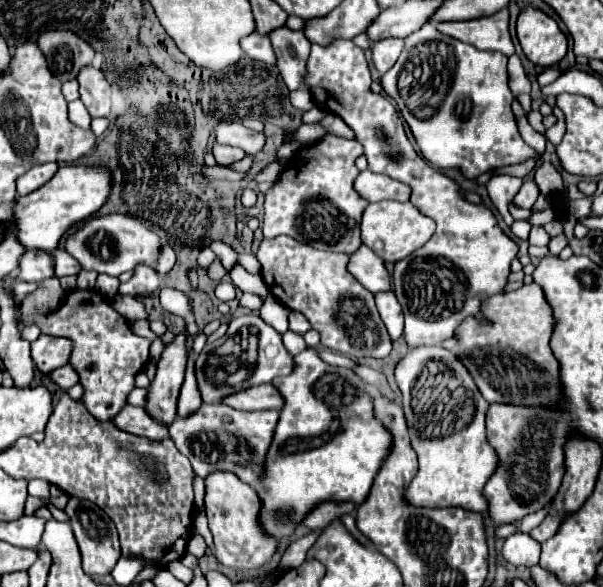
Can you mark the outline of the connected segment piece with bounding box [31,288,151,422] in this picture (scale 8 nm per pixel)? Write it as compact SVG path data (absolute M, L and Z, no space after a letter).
M71 290L63 304L45 314L33 314L31 322L39 326L43 334L63 336L73 342L69 364L79 374L83 386L81 402L95 420L109 420L127 402L127 394L133 390L135 374L149 362L149 340L133 334L129 322L113 310L113 306L97 290Z

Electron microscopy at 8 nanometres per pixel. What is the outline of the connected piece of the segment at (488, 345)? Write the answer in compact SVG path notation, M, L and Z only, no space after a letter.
M525 284L519 290L495 294L481 302L481 314L489 324L467 316L455 332L459 342L455 354L469 370L479 392L487 402L541 404L553 406L561 398L557 378L557 360L549 350L553 328L551 308L537 284Z

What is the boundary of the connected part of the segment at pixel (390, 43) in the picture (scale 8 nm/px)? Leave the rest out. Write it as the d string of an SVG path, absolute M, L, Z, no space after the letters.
M387 38L387 40L375 42L371 48L371 60L373 60L375 70L385 74L397 62L401 54L401 46L403 46L401 38Z

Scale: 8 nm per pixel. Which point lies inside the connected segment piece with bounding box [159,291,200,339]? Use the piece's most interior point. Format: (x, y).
(177, 303)

